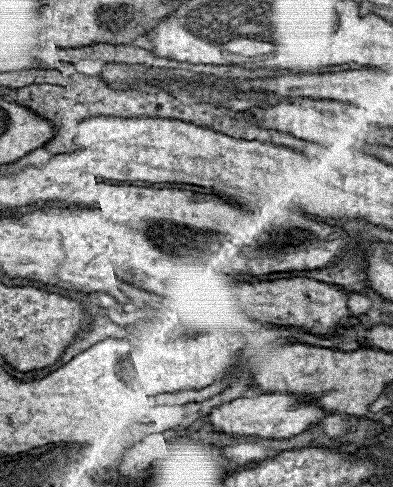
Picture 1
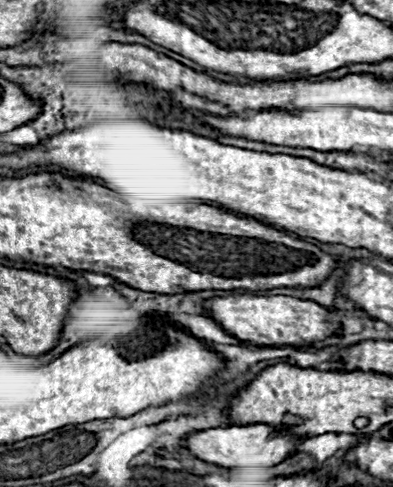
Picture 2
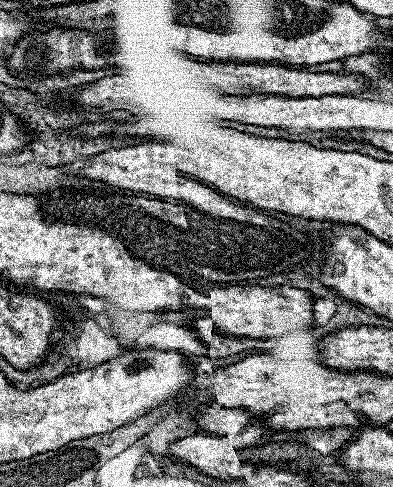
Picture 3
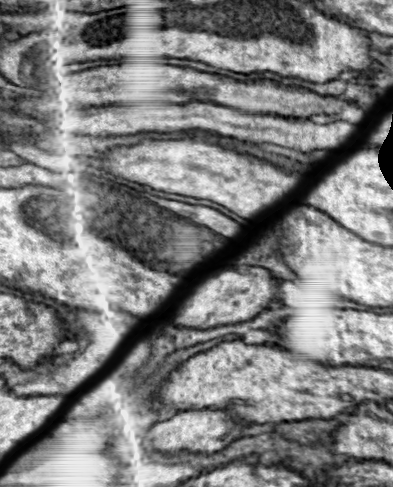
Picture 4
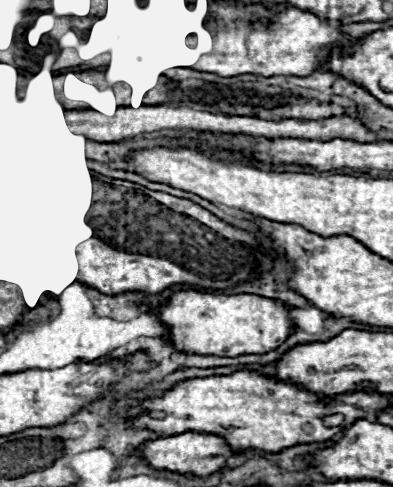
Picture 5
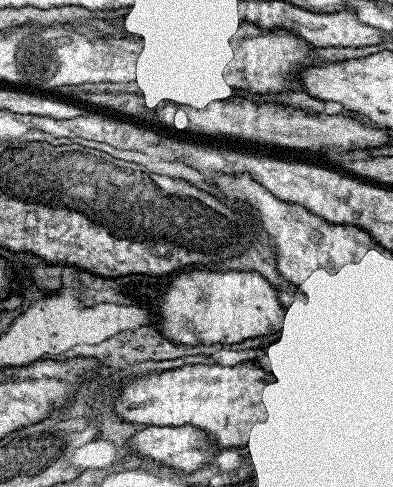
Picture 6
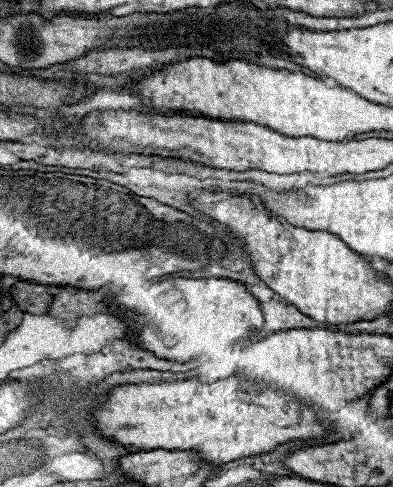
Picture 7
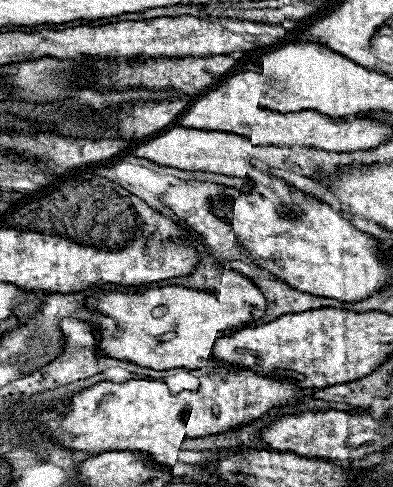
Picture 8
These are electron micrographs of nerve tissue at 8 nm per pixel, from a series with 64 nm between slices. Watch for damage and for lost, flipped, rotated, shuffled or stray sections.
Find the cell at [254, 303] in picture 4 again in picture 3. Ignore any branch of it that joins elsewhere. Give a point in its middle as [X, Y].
[261, 313]

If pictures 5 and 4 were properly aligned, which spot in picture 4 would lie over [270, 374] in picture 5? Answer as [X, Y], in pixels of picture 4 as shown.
[245, 347]

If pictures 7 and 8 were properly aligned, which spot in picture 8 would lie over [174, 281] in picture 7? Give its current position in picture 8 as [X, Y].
[172, 292]

